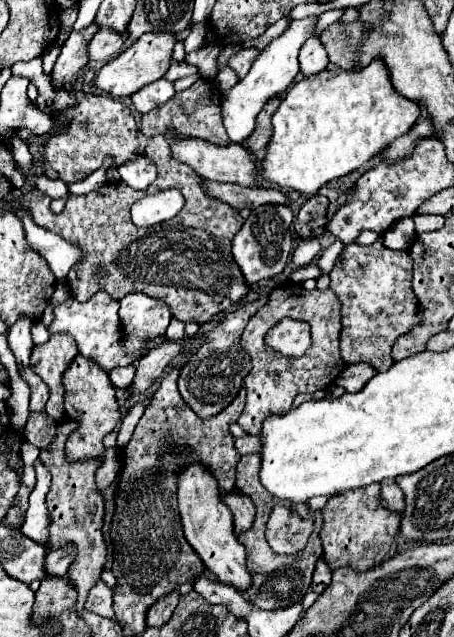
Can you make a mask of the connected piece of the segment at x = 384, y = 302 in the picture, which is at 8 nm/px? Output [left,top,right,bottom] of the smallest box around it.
[329,234,419,372]

